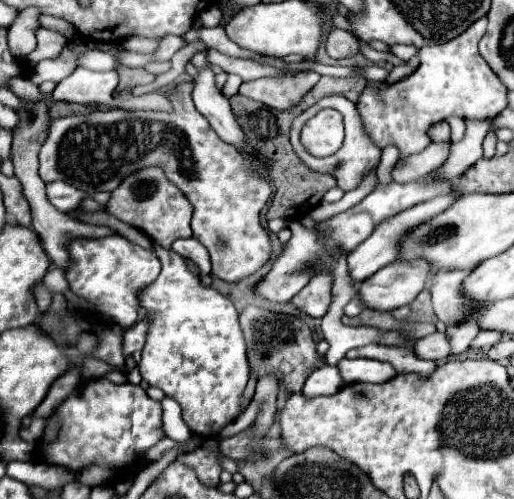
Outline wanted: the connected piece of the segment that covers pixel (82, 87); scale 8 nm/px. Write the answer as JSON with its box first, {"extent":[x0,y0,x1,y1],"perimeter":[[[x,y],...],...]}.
{"extent":[52,68,118,104],"perimeter":[[[76,68],[68,78],[58,82],[56,90],[52,92],[54,100],[68,100],[80,104],[110,104],[112,94],[118,86],[118,72],[94,72],[88,68]]]}

